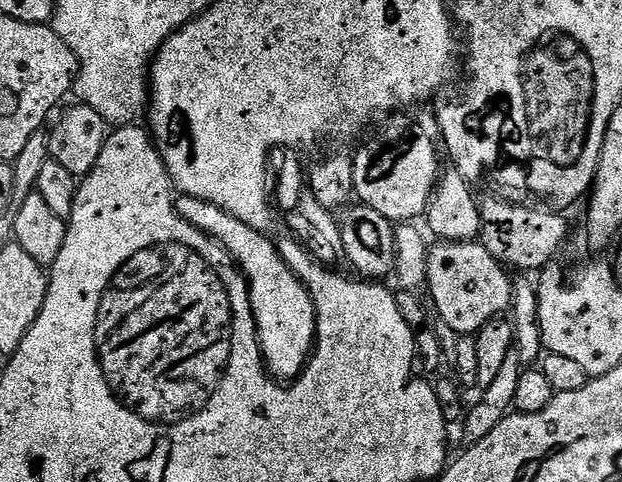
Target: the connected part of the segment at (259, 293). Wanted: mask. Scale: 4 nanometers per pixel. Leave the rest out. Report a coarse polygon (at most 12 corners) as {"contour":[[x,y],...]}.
{"contour":[[179,194],[242,270],[267,373],[298,378],[317,307],[264,231]]}

